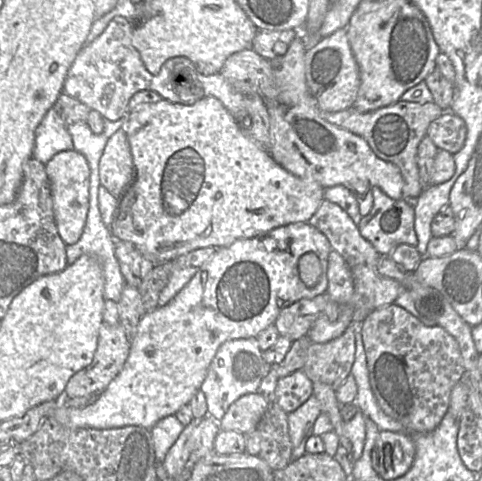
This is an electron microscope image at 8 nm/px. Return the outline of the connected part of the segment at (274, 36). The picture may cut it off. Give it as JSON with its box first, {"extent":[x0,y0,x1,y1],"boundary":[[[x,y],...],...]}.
{"extent":[252,30,301,60],"boundary":[[[258,30],[252,42],[253,50],[267,60],[283,56],[290,43],[301,30],[268,31]]]}

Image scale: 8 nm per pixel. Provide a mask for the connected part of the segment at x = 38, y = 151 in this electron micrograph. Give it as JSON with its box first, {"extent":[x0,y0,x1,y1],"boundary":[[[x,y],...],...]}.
{"extent":[33,105,73,165],"boundary":[[[53,105],[35,131],[35,145],[33,158],[43,165],[61,151],[73,150],[72,137],[67,131],[64,121],[61,120]]]}

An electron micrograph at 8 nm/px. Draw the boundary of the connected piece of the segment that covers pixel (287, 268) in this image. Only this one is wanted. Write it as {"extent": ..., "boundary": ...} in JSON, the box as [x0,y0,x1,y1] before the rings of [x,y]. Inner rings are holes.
{"extent":[52,222,332,429],"boundary":[[[310,222],[280,226],[263,235],[239,239],[229,246],[216,249],[215,254],[199,267],[193,278],[169,303],[142,316],[123,369],[105,389],[85,397],[63,397],[59,401],[52,414],[59,423],[69,428],[140,426],[152,429],[161,419],[175,415],[180,408],[189,404],[201,389],[210,364],[224,342],[257,337],[274,324],[284,308],[300,299],[313,299],[327,292],[328,256],[332,247],[327,237]],[[308,252],[315,253],[322,266],[322,274],[314,287],[307,287],[299,276],[298,261]]]}

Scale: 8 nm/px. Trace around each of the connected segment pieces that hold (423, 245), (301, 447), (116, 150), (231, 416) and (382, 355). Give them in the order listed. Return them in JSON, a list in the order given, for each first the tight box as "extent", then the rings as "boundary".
[{"extent":[413,177,456,257],"boundary":[[[456,177],[439,185],[423,189],[421,195],[413,202],[415,209],[414,228],[418,238],[417,249],[422,257],[427,256],[427,246],[433,237],[431,223],[433,218],[450,202],[450,192]]]},{"extent":[288,394,321,461],"boundary":[[[312,394],[299,408],[288,414],[292,461],[299,459],[306,453],[306,442],[313,434],[313,425],[321,413],[321,404]]]},{"extent":[99,129,135,198],"boundary":[[[123,129],[117,130],[107,141],[99,162],[100,183],[120,198],[135,178],[135,167]]]},{"extent":[218,392,270,434],"boundary":[[[258,392],[243,395],[229,407],[218,422],[220,430],[247,434],[257,428],[270,405],[270,401]]]},{"extent":[359,303,464,435],"boundary":[[[395,303],[372,310],[359,328],[366,352],[371,388],[383,412],[400,422],[405,432],[410,435],[436,429],[448,411],[453,387],[462,380],[464,374],[456,339],[440,326],[425,326]]]}]

